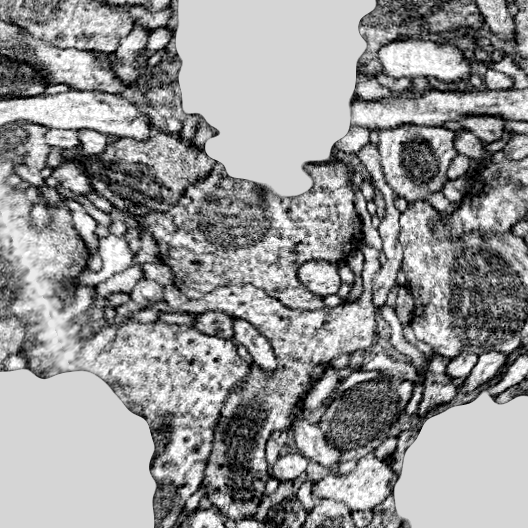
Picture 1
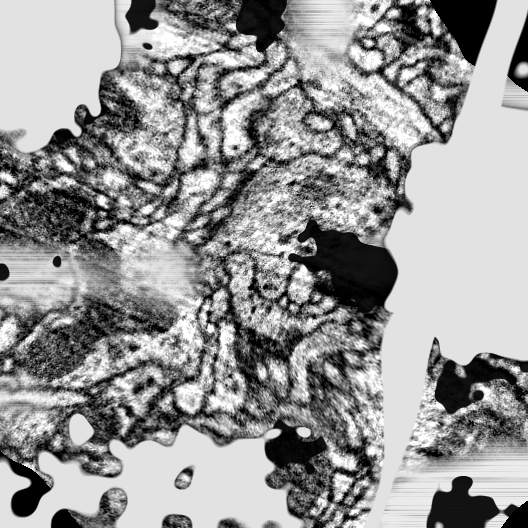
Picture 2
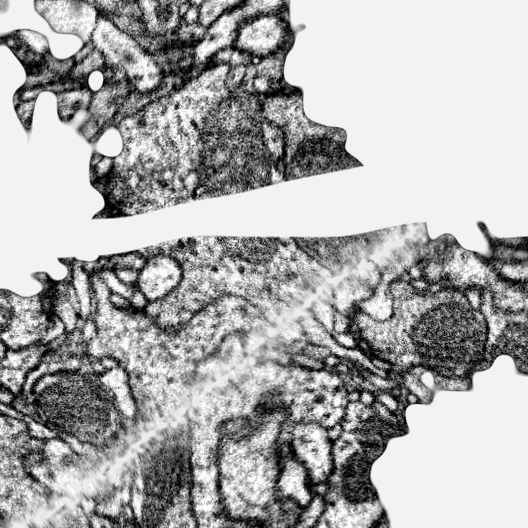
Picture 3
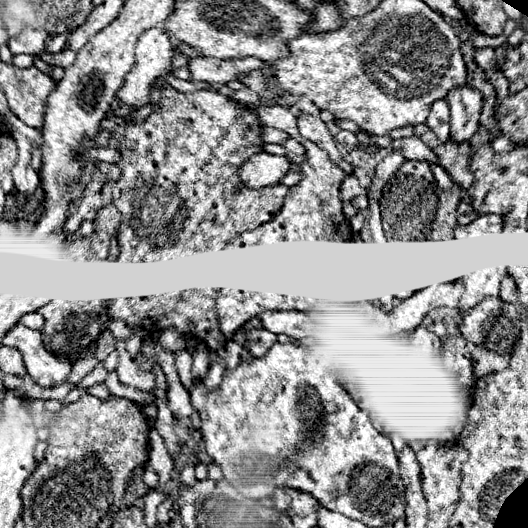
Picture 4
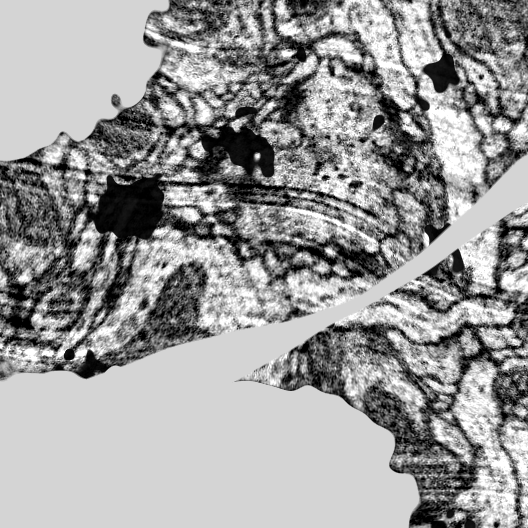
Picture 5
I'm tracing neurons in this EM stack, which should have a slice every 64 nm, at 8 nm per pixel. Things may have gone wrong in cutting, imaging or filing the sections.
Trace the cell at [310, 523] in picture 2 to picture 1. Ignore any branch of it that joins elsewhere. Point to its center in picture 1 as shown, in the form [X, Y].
[413, 405]

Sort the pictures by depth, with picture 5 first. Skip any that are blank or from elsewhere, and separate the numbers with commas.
5, 2, 4, 1, 3

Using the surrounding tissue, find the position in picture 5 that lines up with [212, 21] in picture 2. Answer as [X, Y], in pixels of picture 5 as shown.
[499, 389]

